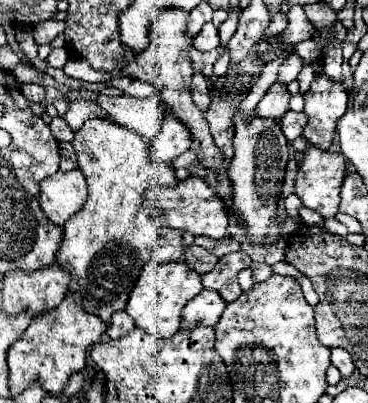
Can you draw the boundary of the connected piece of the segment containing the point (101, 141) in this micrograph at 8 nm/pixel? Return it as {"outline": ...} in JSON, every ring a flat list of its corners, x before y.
{"outline":[[89,120,77,134,73,142,75,154,79,168,83,168,83,176,87,180,89,196,79,214,75,214,63,230,63,242,57,252,57,264,71,274,69,288,71,292,79,292,83,300,83,308,89,314,99,316,105,324,111,322,111,314,117,310,125,310,125,304,129,300,131,288,135,286,135,280,141,272,141,266,147,260,157,260,157,262,179,262,185,254,183,238,179,230,163,228,157,220,155,214,147,216,143,198,149,192,155,192,159,188,173,188,177,186,175,172,169,164,155,166,151,164,147,152,149,152,149,142,143,140,141,136,135,136,127,126,119,126,107,120]]}

